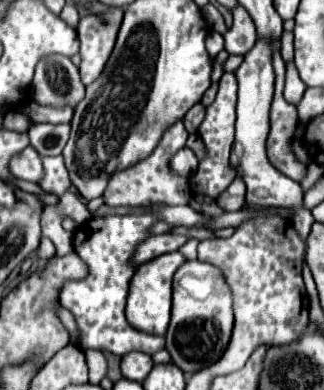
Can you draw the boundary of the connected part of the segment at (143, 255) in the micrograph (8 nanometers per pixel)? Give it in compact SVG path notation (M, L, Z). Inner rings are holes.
M160 234L150 238L150 242L142 244L142 250L138 250L138 262L148 262L156 256L168 254L178 250L182 244L186 244L190 240L190 236L186 234Z

